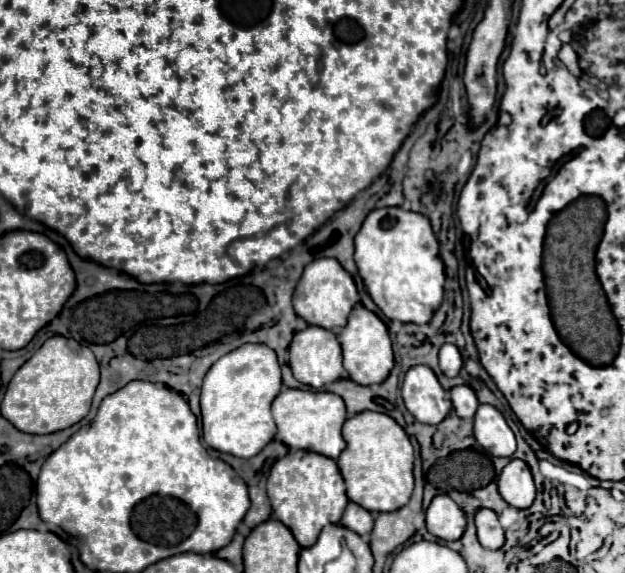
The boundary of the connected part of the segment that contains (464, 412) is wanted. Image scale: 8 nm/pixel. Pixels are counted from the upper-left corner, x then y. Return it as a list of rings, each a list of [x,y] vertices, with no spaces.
[[[459,385],[451,389],[451,401],[453,401],[453,409],[461,419],[473,419],[479,407],[477,395],[469,385]]]

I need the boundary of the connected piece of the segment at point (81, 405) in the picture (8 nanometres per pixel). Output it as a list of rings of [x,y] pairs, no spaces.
[[[53,335],[41,349],[23,363],[7,385],[1,415],[23,433],[55,433],[79,423],[91,407],[99,383],[99,365],[93,351],[69,337]]]

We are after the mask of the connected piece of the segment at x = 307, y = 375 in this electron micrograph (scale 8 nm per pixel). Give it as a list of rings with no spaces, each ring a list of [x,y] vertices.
[[[309,325],[307,329],[295,333],[291,345],[289,345],[289,367],[295,375],[297,381],[319,389],[323,385],[327,385],[329,381],[337,381],[341,377],[347,377],[345,367],[341,363],[341,345],[337,341],[337,335],[323,329],[323,327],[313,327]]]

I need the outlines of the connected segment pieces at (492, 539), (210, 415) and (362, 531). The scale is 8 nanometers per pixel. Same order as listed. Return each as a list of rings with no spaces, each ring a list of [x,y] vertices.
[[[479,509],[475,513],[477,537],[485,549],[501,549],[505,543],[505,531],[499,523],[499,517],[491,509]]]
[[[245,343],[217,359],[207,371],[201,387],[201,427],[205,443],[235,457],[249,459],[257,455],[275,435],[271,403],[281,387],[277,355],[263,343]]]
[[[351,501],[351,503],[345,507],[341,525],[345,525],[347,529],[353,529],[353,531],[355,531],[357,535],[361,535],[361,537],[369,537],[369,533],[371,533],[371,529],[373,529],[373,521],[375,521],[375,517],[373,517],[371,511],[367,511],[367,509],[363,509],[361,505],[357,505],[357,503]]]

